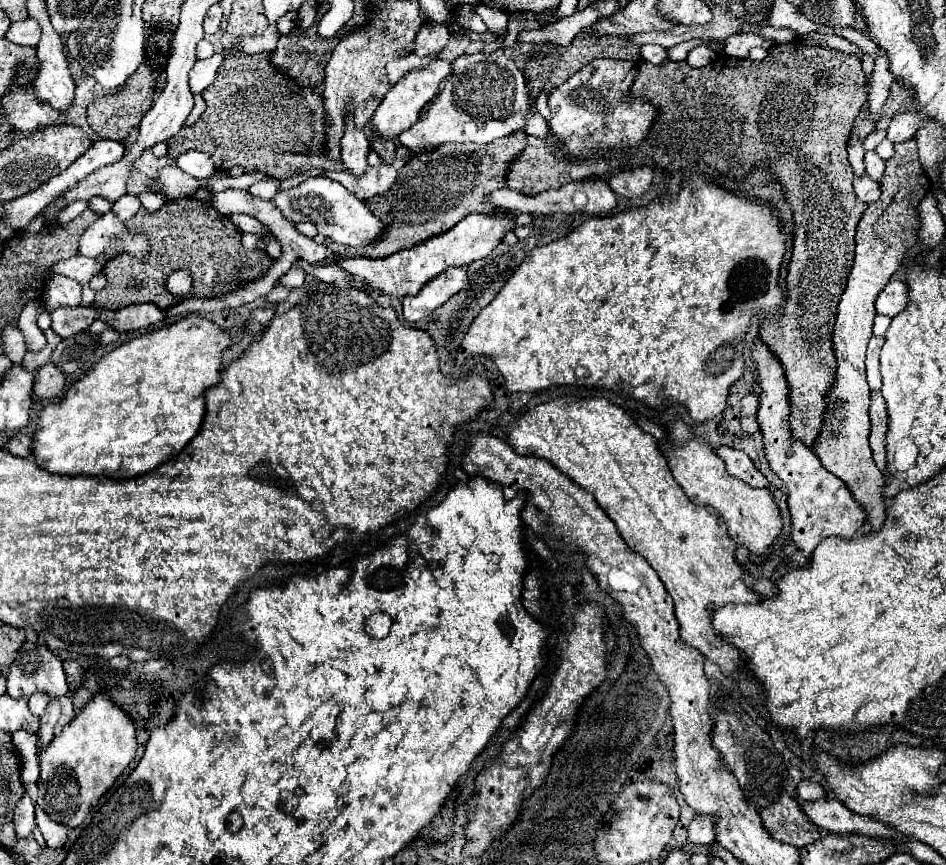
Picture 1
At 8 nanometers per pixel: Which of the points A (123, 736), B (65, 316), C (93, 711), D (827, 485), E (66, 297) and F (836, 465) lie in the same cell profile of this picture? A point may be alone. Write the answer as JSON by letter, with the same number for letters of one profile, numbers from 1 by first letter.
{"A":1,"B":2,"C":1,"D":3,"E":4,"F":5}

